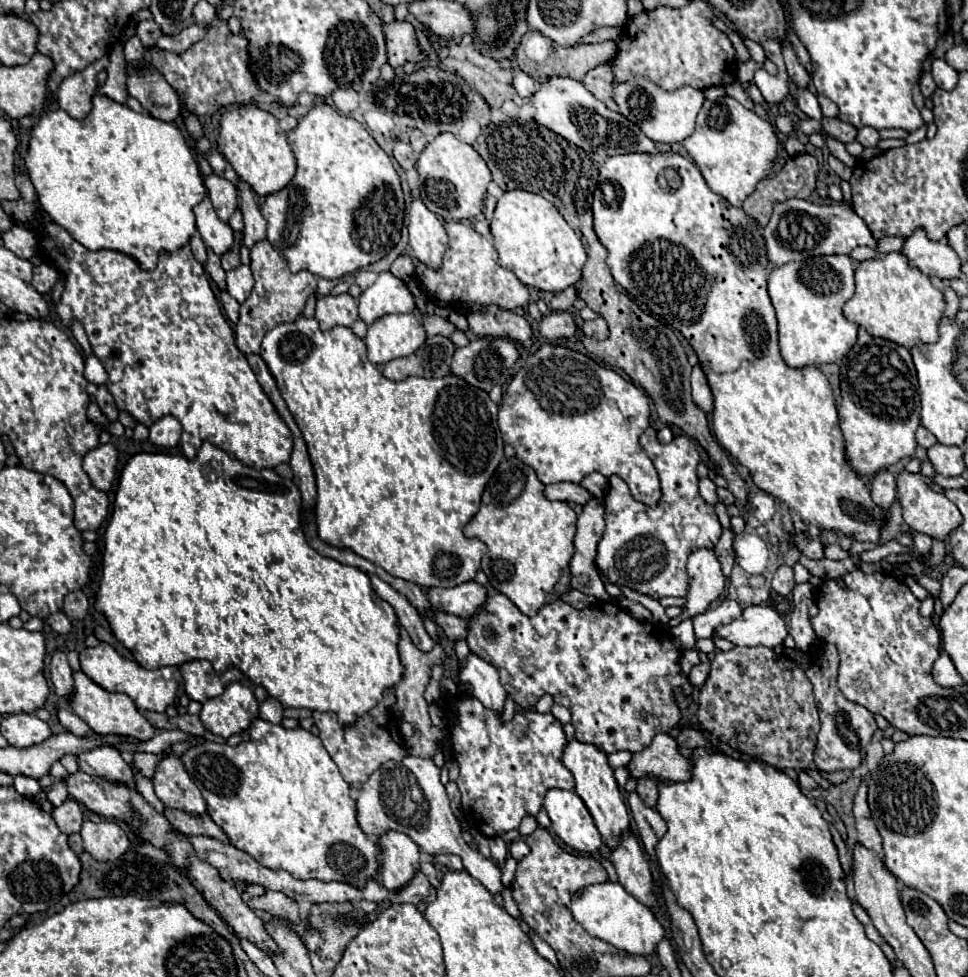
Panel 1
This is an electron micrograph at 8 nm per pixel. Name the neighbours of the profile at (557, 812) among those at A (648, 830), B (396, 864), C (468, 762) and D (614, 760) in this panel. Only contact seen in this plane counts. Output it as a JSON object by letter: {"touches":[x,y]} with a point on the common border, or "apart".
{"A":"apart","B":"apart","C":{"touches":[556,787]},"D":"apart"}

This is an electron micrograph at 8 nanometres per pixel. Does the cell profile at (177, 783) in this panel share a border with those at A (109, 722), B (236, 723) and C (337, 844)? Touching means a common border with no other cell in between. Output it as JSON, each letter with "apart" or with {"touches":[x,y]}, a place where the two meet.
{"A":"apart","B":"apart","C":{"touches":[194,783]}}

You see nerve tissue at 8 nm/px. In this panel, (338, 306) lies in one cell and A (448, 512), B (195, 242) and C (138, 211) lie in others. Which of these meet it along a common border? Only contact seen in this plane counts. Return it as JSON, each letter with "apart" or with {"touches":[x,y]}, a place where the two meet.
{"A":{"touches":[331,327]},"B":"apart","C":"apart"}

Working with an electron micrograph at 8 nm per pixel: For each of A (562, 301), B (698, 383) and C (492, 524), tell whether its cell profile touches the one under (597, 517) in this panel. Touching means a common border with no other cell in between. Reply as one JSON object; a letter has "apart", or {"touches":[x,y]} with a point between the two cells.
{"A":"apart","B":"apart","C":{"touches":[574,546]}}

